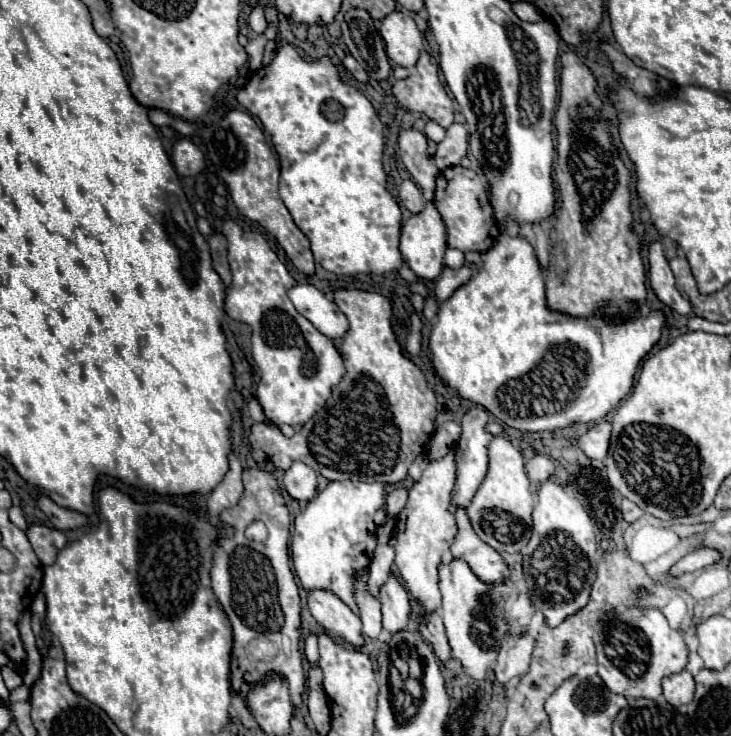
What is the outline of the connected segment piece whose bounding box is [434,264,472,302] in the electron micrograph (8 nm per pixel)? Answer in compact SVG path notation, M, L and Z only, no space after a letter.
M464 264L462 268L458 268L458 270L446 266L446 268L442 270L442 274L440 274L440 278L436 280L436 288L434 288L434 294L436 294L438 302L450 298L452 292L454 292L458 286L462 286L464 282L470 280L470 276L472 276L472 268L466 266L466 264Z

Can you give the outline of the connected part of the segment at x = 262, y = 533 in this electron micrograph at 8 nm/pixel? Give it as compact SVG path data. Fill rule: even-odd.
M254 522L252 526L248 526L246 536L252 538L252 540L258 540L258 542L264 542L264 538L268 536L268 530L266 530L266 526L262 522Z

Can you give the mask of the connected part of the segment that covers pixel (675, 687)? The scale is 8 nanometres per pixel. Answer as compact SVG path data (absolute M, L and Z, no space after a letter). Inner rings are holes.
M686 670L672 674L672 676L666 676L662 680L662 690L664 690L664 698L672 706L690 704L692 698L694 698L694 678Z

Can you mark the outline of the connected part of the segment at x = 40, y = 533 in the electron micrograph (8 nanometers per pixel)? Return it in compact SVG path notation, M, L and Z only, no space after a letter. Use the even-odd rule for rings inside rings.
M30 524L26 530L26 536L44 566L50 566L56 560L56 554L66 544L66 534L46 524Z

